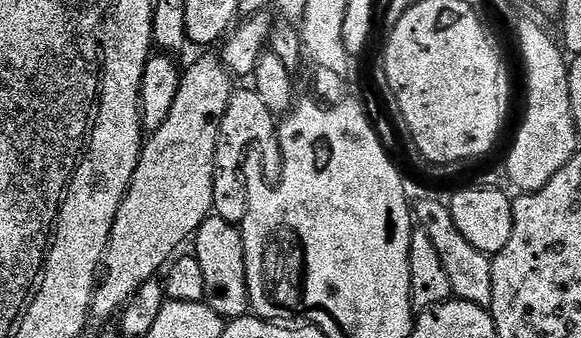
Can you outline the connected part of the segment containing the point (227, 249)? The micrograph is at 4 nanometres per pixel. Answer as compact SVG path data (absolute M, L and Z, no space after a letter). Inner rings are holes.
M215 214L202 222L194 237L194 255L198 266L202 266L204 299L209 313L223 316L225 321L237 320L250 312L248 283L246 282L246 250L239 227L228 224Z

